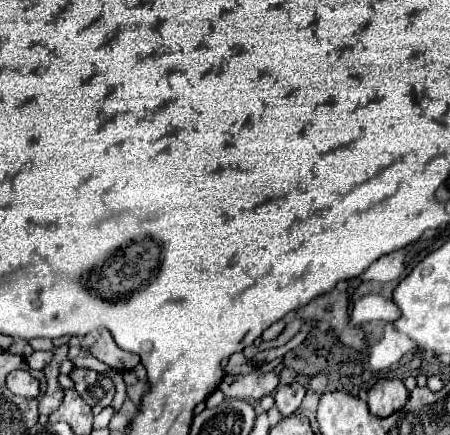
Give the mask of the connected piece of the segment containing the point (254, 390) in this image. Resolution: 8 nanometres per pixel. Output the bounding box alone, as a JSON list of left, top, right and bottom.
[219,374,279,398]

